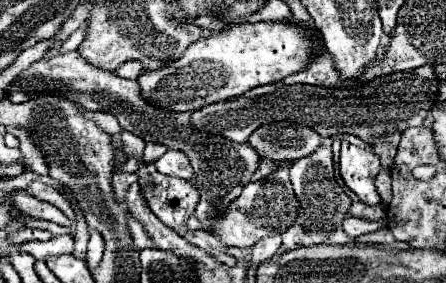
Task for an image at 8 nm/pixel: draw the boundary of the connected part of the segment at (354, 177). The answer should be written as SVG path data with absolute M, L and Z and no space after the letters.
M341 142L341 160L339 160L341 178L359 196L359 200L369 206L381 204L381 198L373 184L379 166L381 162L377 154L373 154L371 150L363 150L349 142Z

